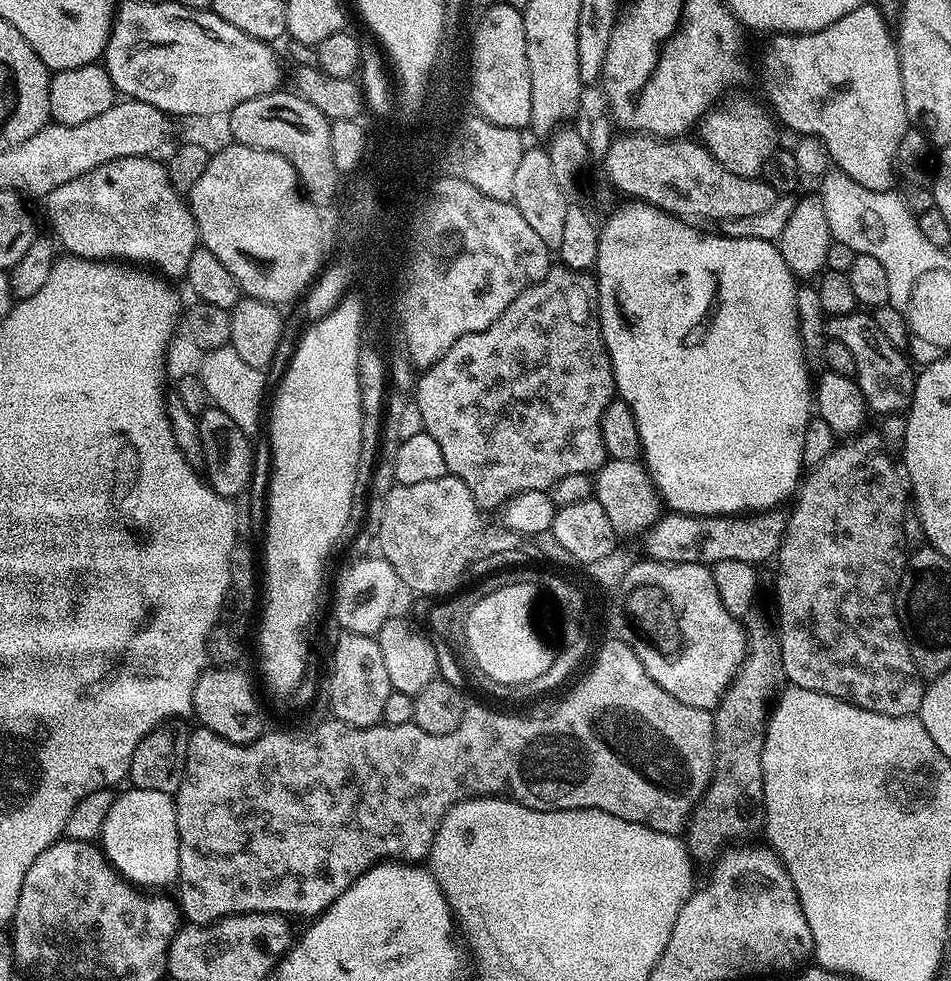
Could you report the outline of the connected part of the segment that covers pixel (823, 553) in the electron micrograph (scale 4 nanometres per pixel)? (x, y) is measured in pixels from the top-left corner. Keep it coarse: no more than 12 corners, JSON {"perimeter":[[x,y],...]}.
{"perimeter":[[879,431],[799,485],[784,678],[916,716],[896,613],[910,492]]}

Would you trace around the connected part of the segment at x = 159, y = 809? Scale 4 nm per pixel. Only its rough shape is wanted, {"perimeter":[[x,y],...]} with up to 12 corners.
{"perimeter":[[129,787],[100,831],[108,863],[144,890],[180,878],[176,801]]}

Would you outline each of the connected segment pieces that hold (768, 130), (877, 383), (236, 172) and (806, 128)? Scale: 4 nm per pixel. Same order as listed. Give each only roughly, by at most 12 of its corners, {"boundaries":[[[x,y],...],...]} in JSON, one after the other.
{"boundaries":[[[720,102],[699,143],[730,174],[759,177],[778,147],[763,103]],[[857,310],[827,321],[873,413],[904,412],[914,371]],[[228,142],[186,193],[245,297],[299,301],[334,244],[294,166]],[[866,2],[776,34],[775,119],[891,192],[910,126],[900,49]]]}

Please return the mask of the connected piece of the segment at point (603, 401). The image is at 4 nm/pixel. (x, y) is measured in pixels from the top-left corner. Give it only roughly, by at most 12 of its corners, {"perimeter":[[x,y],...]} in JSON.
{"perimeter":[[549,267],[419,373],[481,509],[609,459],[591,271]]}

